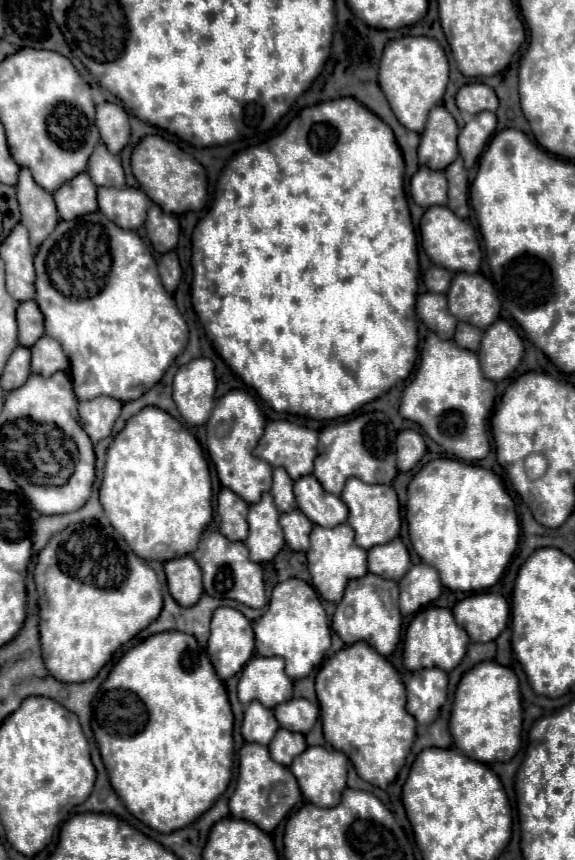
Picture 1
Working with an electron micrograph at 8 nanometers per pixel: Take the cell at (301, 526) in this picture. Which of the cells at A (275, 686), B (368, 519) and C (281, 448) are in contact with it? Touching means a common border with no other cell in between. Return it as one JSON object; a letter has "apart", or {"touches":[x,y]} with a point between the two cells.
{"A":"apart","B":"apart","C":"apart"}

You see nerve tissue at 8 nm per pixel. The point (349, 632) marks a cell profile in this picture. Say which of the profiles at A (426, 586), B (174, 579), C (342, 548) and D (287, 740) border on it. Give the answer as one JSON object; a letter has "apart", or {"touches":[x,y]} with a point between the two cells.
{"A":{"touches":[397,599]},"B":"apart","C":{"touches":[346,587]},"D":"apart"}

